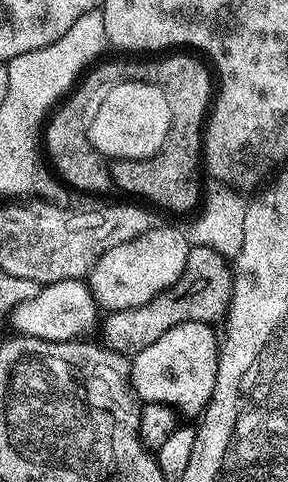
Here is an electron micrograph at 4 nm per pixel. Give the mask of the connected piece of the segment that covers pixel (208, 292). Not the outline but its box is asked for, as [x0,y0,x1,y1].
[104,246,233,356]

